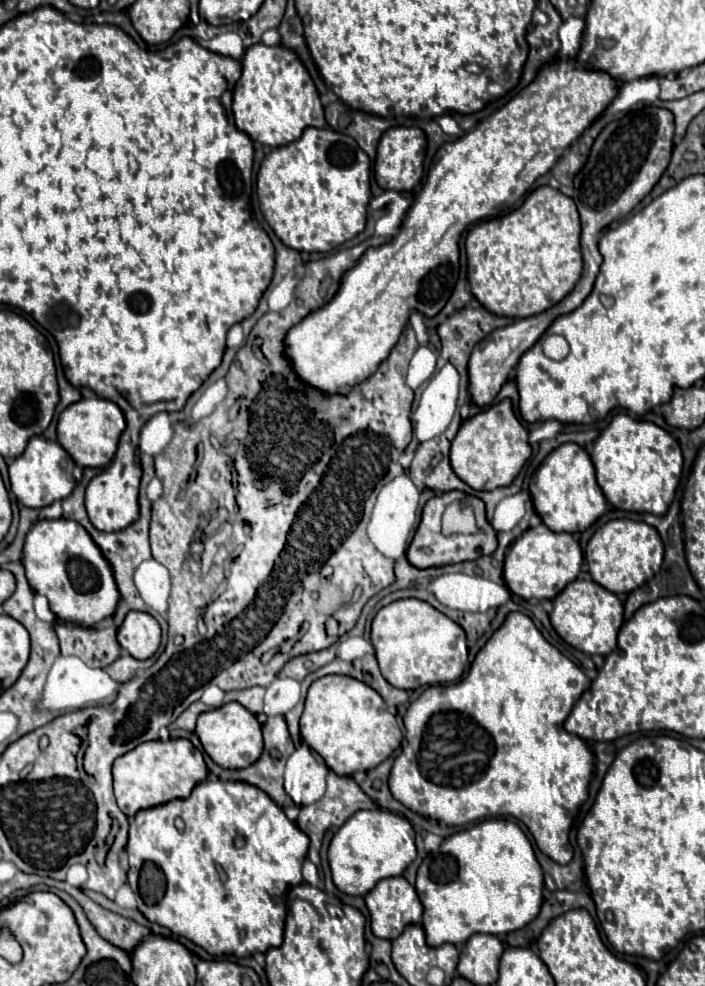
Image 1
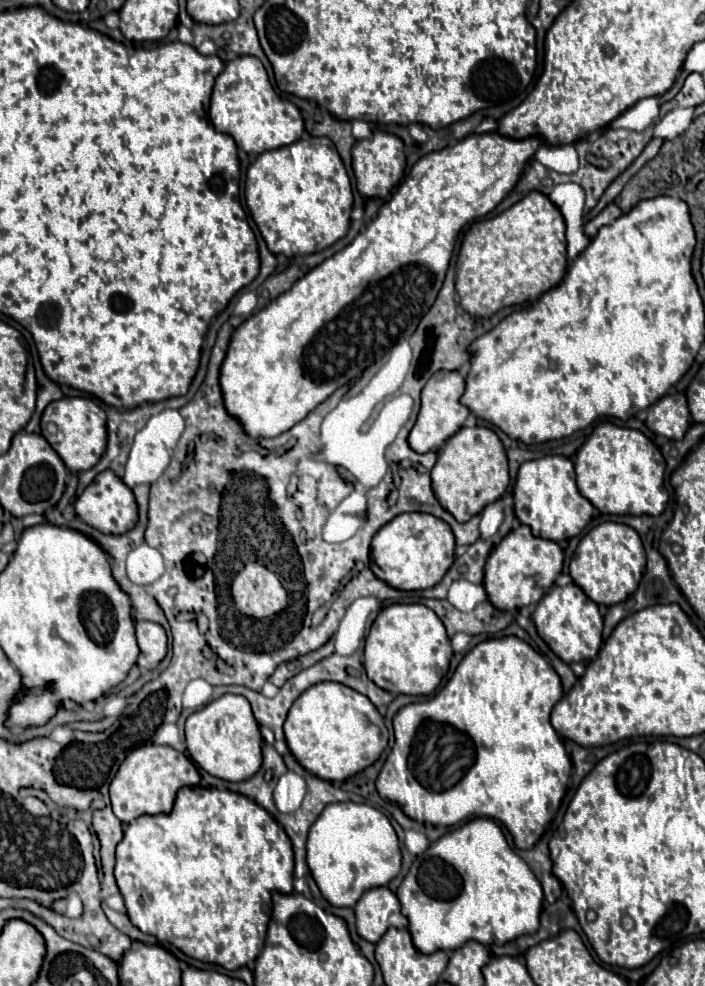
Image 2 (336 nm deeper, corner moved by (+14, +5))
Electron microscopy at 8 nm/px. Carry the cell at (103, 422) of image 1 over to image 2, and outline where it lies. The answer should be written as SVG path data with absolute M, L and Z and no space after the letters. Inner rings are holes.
M64 397L52 401L42 413L42 435L70 471L92 469L106 449L106 413L88 397Z

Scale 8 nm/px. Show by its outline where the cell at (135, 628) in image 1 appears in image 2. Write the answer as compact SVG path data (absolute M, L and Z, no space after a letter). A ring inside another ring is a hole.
M136 621L136 641L140 647L138 667L154 669L166 655L166 633L158 623Z

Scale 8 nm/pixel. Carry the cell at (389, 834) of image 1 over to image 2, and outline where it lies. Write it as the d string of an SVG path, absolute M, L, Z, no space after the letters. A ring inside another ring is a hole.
M332 803L326 805L324 813L316 819L316 823L310 829L308 835L308 867L310 873L320 887L320 893L324 899L336 907L354 907L360 895L372 887L382 887L388 885L392 877L398 875L400 871L400 843L396 837L396 831L388 817L380 813L378 809L364 805L364 803Z

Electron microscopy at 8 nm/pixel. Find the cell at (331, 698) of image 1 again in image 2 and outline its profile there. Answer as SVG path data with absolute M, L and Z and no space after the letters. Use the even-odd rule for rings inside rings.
M336 681L308 687L290 707L284 723L286 743L296 761L312 775L326 781L344 781L370 767L388 745L384 717L368 697Z

